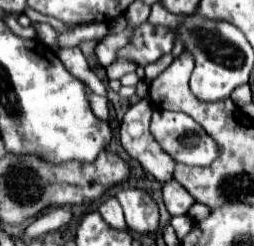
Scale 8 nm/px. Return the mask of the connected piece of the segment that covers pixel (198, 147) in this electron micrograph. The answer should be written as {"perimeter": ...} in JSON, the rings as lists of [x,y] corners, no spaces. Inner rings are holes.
{"perimeter":[[[154,109],[150,133],[168,155],[184,165],[206,167],[220,155],[216,141],[186,113]]]}

